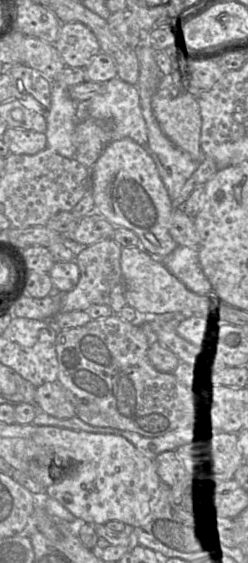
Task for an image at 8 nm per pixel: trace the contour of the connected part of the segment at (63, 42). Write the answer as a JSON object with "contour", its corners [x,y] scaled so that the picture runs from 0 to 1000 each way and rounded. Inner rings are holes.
{"contour":[[[246,41],[218,82],[270,119],[339,121],[407,92],[383,62],[331,41]]]}

